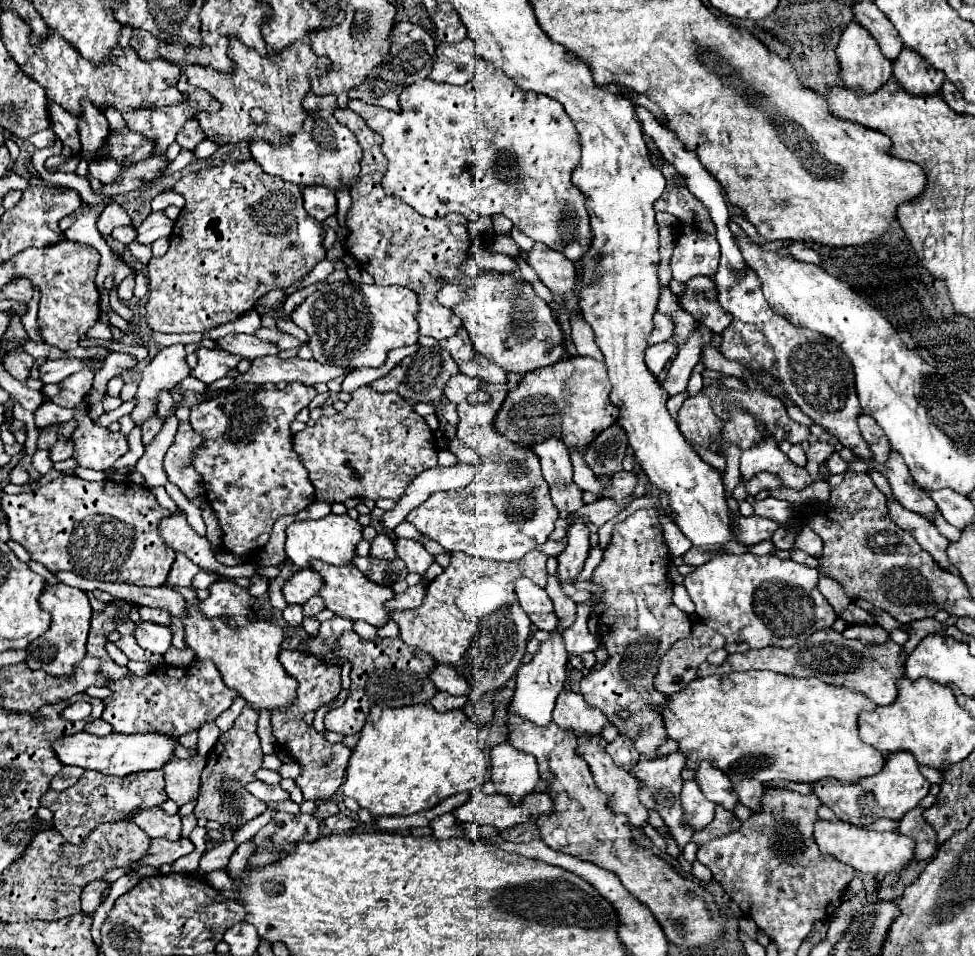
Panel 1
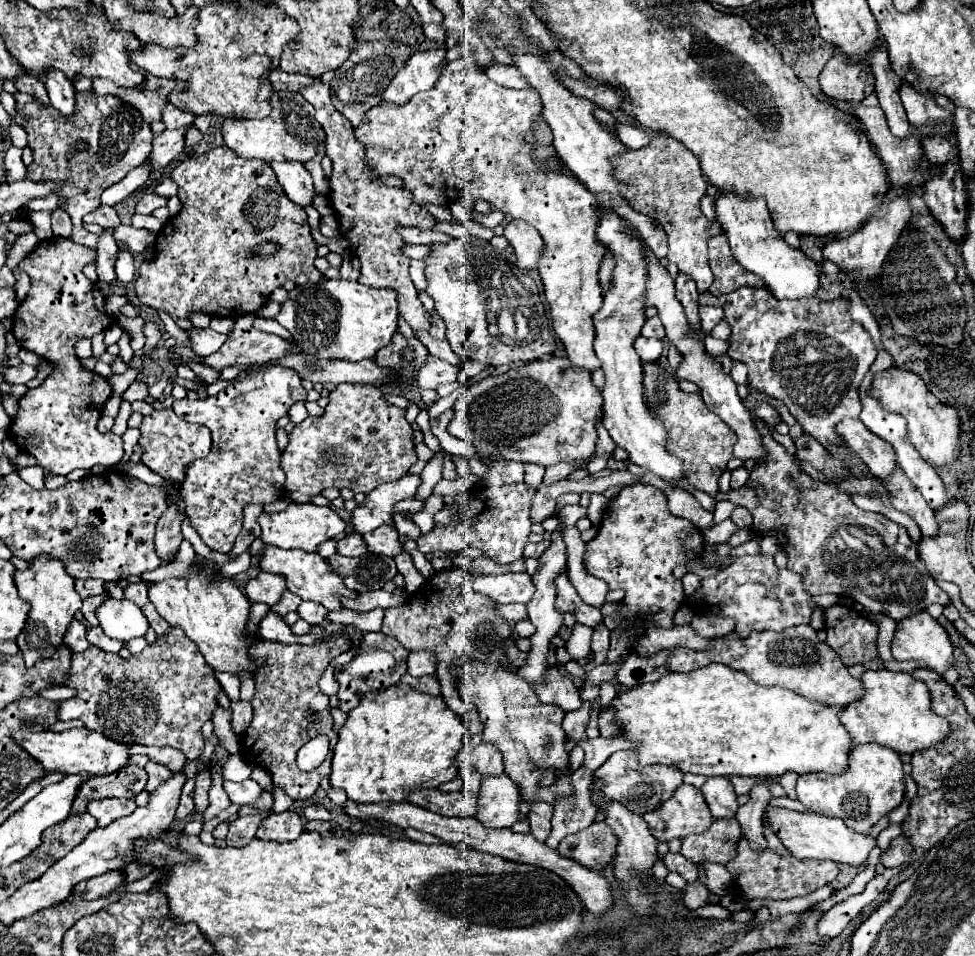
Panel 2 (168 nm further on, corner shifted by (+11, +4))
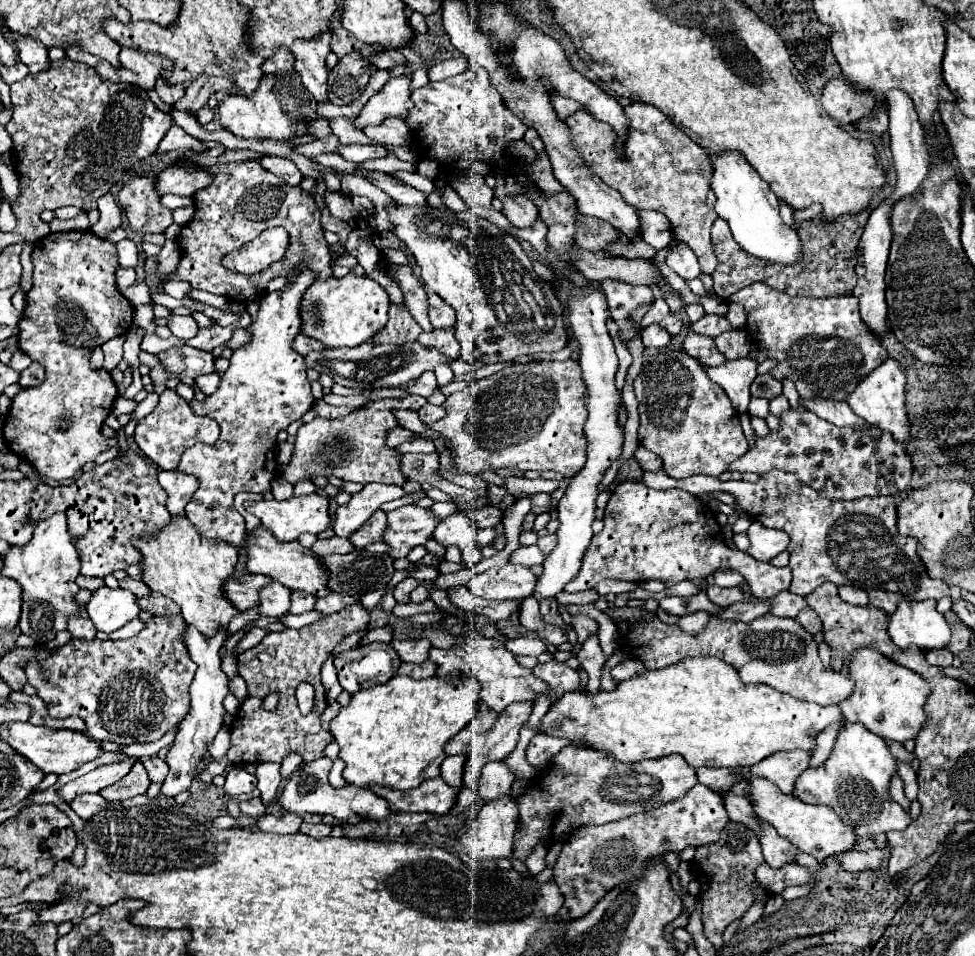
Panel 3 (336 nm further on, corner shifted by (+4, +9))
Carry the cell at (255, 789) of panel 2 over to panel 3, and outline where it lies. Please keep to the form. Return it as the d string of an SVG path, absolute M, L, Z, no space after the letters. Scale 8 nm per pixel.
M232 769L226 775L224 791L228 795L240 795L240 793L250 793L256 787L256 777L250 775L244 769Z

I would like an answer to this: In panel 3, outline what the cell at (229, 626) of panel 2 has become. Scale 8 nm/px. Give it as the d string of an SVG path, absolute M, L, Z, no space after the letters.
M172 517L170 523L166 527L162 527L154 537L134 539L132 545L138 549L138 553L142 553L142 561L140 561L142 581L152 591L158 591L164 597L170 597L182 609L182 617L190 625L194 625L198 631L202 631L204 635L210 637L220 627L228 627L230 619L234 615L238 615L238 611L232 607L232 603L222 593L222 585L234 573L234 565L236 565L236 559L238 559L238 549L234 545L200 537L200 533L194 529L194 525L190 525L190 521L186 521L186 517Z

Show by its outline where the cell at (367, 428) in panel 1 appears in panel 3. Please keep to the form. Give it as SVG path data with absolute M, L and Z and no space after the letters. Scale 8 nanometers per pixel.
M360 407L354 413L338 419L322 419L302 425L296 435L292 461L284 471L286 481L298 483L302 479L310 479L312 475L334 475L342 481L356 483L386 483L386 485L402 485L406 479L400 473L400 461L394 449L386 447L384 437L388 429L396 427L396 419L392 411L376 411L370 407Z

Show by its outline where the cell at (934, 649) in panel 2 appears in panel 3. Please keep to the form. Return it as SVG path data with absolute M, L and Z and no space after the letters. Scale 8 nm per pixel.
M902 601L890 615L888 635L902 649L908 645L942 649L950 641L950 627L936 611L936 601Z

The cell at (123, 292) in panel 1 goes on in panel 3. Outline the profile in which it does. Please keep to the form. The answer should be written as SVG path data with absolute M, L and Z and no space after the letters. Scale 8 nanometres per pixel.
M106 193L104 197L98 199L98 211L100 211L100 221L92 227L92 231L98 235L98 237L104 237L104 233L108 229L116 229L120 227L122 223L122 213L120 213L120 207L116 205L114 197L110 193Z

